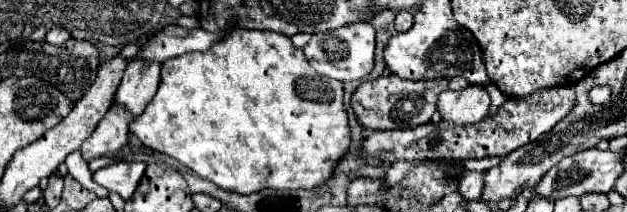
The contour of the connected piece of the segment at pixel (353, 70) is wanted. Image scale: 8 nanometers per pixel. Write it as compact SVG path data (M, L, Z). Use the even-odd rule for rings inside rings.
M360 21L354 25L344 25L332 31L316 33L312 39L304 45L304 55L308 63L326 77L338 79L338 81L356 81L356 79L366 79L372 69L374 69L374 49L376 49L376 39L374 39L374 27L368 21Z

